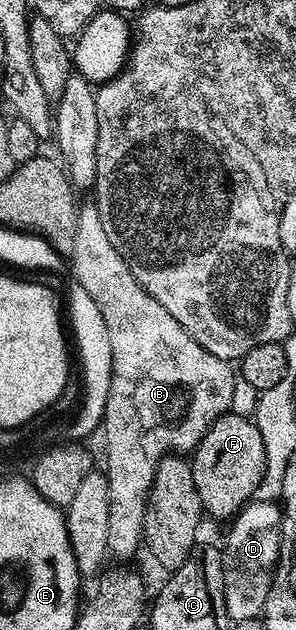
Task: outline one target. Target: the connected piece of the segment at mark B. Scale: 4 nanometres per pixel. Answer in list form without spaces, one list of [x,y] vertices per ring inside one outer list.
[[[93,204],[79,206],[77,236],[73,240],[73,252],[69,256],[69,270],[70,266],[72,272],[75,273],[76,279],[74,281],[78,285],[83,286],[85,291],[89,292],[94,303],[101,310],[101,315],[105,318],[105,328],[109,330],[110,347],[112,349],[112,383],[109,385],[108,403],[105,404],[102,420],[102,426],[105,428],[105,450],[107,452],[105,473],[107,483],[109,484],[109,544],[107,549],[112,559],[131,558],[138,550],[141,550],[147,497],[151,491],[151,485],[155,479],[159,462],[165,456],[183,456],[188,452],[194,451],[195,445],[203,439],[205,432],[209,432],[212,424],[222,414],[228,413],[232,409],[231,401],[235,398],[237,374],[228,359],[213,356],[213,352],[201,348],[201,344],[197,344],[197,340],[193,340],[193,336],[189,336],[189,332],[185,332],[185,328],[181,328],[181,324],[177,324],[177,320],[173,320],[173,316],[169,316],[169,312],[165,312],[165,308],[161,308],[161,304],[157,304],[157,300],[153,300],[153,296],[149,296],[149,292],[145,292],[145,288],[141,288],[141,284],[137,284],[133,272],[125,264],[125,260],[121,260],[121,256],[115,251],[113,244],[109,244],[109,236],[105,236],[105,228],[101,228],[101,216]]]

